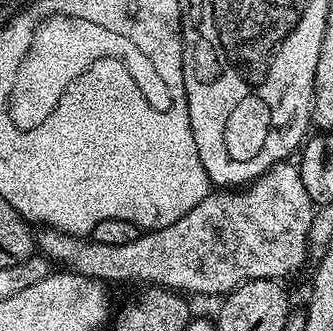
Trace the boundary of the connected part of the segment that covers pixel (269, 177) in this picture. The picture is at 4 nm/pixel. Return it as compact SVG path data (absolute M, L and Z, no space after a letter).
M283 162L273 164L270 169L262 176L258 176L254 183L245 185L237 190L212 190L203 198L199 204L192 206L192 210L188 210L188 214L184 214L184 218L180 218L176 222L172 222L172 226L164 226L163 228L151 228L143 231L132 242L128 242L125 246L104 246L100 242L89 238L79 238L77 236L69 236L67 232L57 232L54 228L46 228L39 231L36 236L36 244L40 249L41 255L49 258L51 261L57 262L59 265L65 266L67 269L79 272L82 276L91 276L94 280L103 282L111 282L110 280L142 280L146 286L161 286L163 288L172 288L183 294L191 294L195 292L198 296L218 296L225 297L234 291L235 288L246 284L249 280L276 280L285 281L285 276L290 276L305 260L308 260L310 250L310 227L312 226L312 218L316 211L316 206L308 198L308 190L304 190L304 182L298 173L297 163Z

